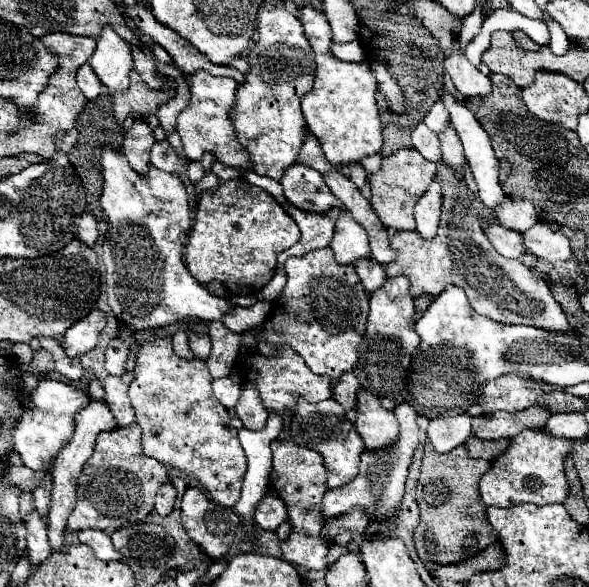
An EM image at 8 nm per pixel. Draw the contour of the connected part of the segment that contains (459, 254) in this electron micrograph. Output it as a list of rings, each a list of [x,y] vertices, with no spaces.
[[[449,124],[441,134],[441,162],[437,164],[437,180],[443,192],[439,230],[433,240],[423,240],[417,232],[395,232],[391,246],[397,250],[397,260],[385,266],[387,276],[407,276],[411,282],[411,296],[439,296],[445,286],[453,284],[465,290],[471,306],[503,324],[527,324],[543,330],[565,332],[571,330],[559,302],[553,298],[547,282],[535,276],[521,260],[503,258],[487,240],[479,226],[479,214],[473,208],[473,198],[467,190],[465,154],[455,128]]]

